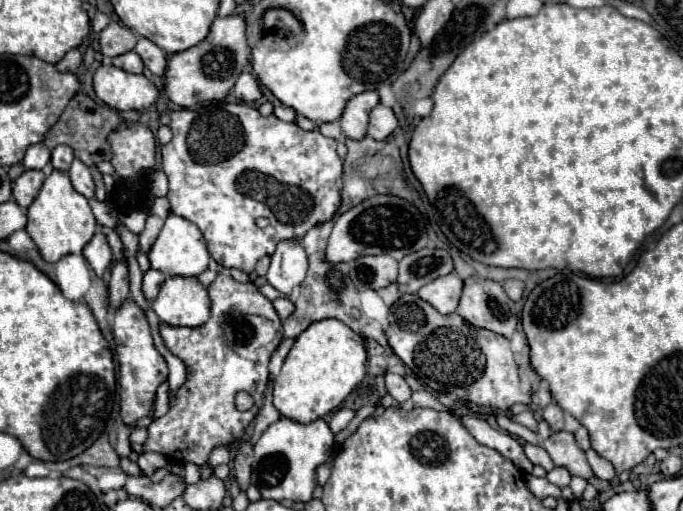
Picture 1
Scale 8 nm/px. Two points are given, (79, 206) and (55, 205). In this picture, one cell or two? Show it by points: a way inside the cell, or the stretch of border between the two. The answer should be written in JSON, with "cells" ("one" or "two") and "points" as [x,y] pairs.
{"cells":"one","points":[[68,200]]}

